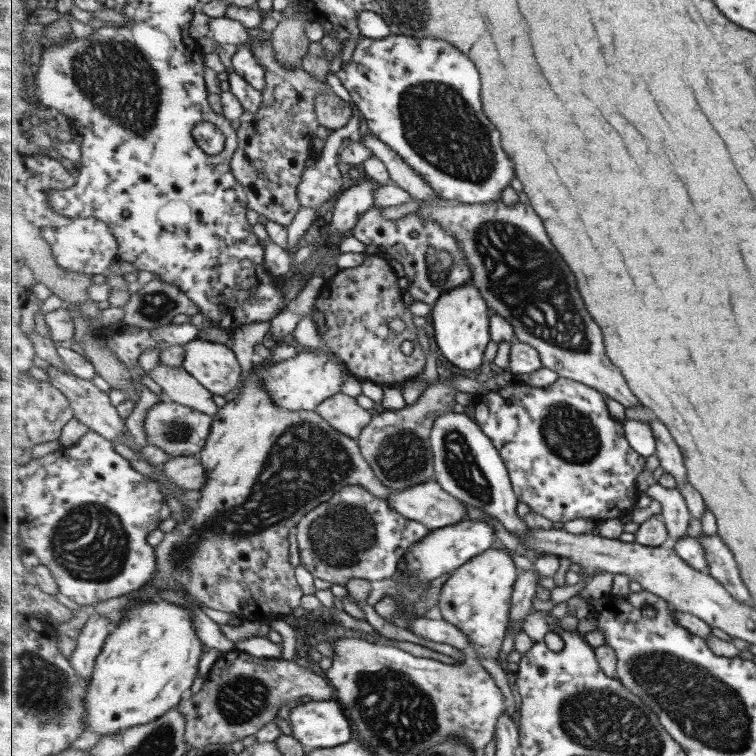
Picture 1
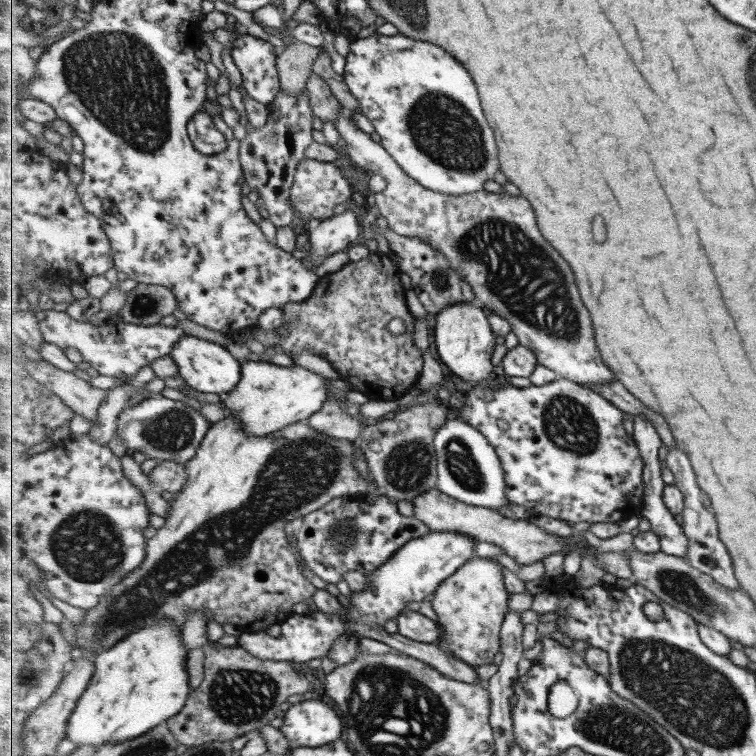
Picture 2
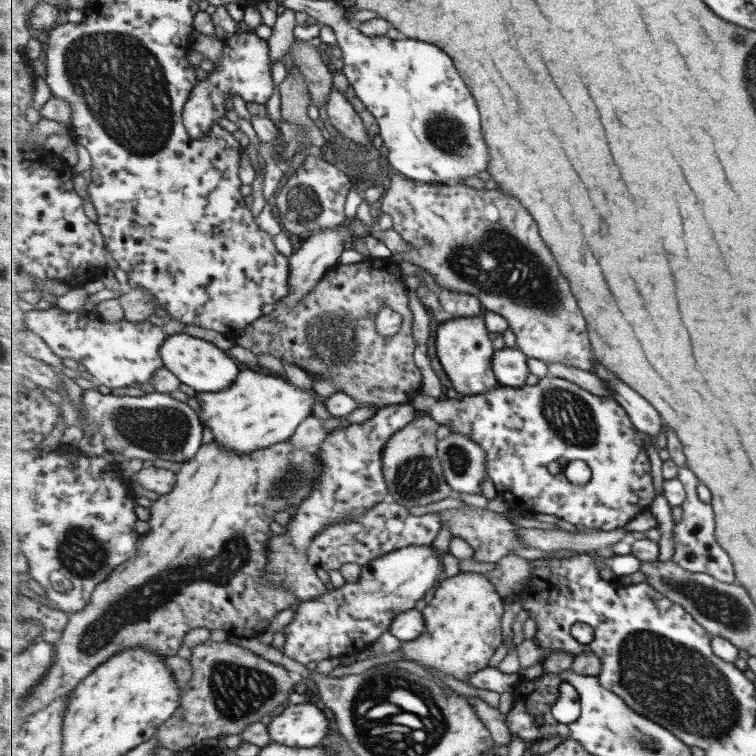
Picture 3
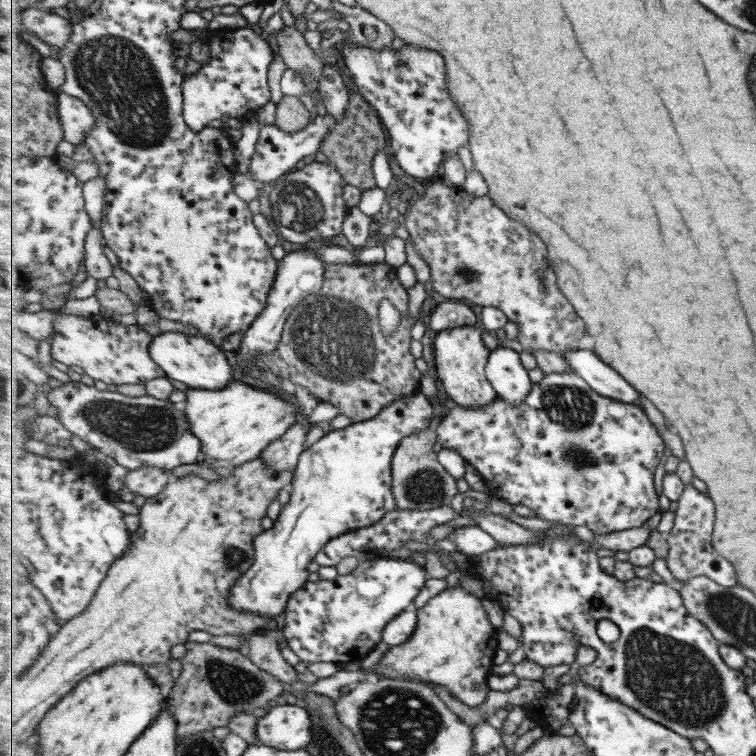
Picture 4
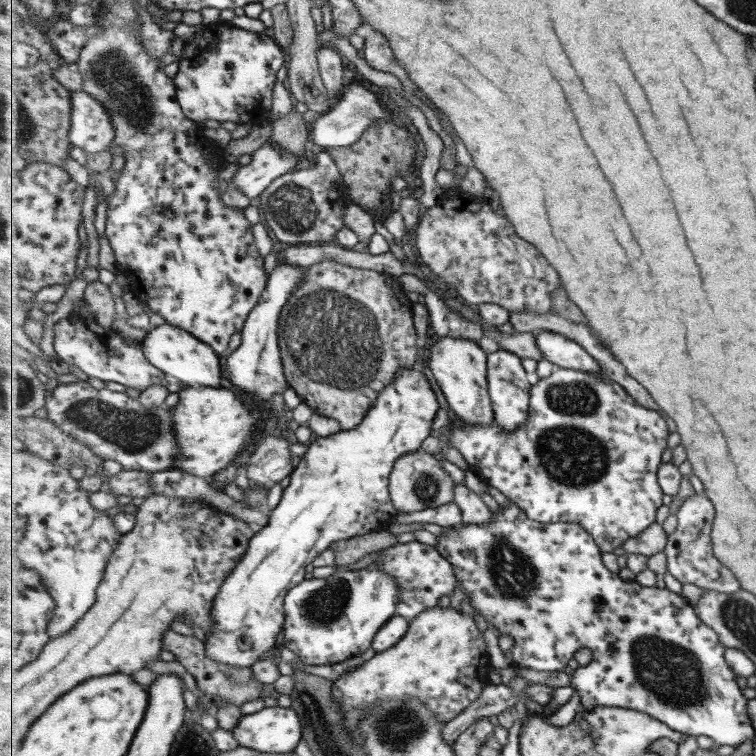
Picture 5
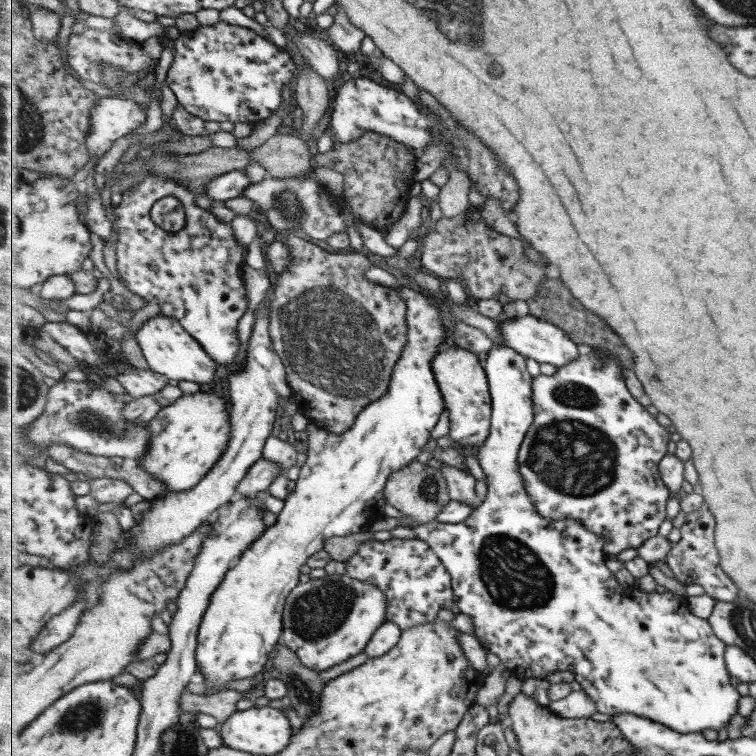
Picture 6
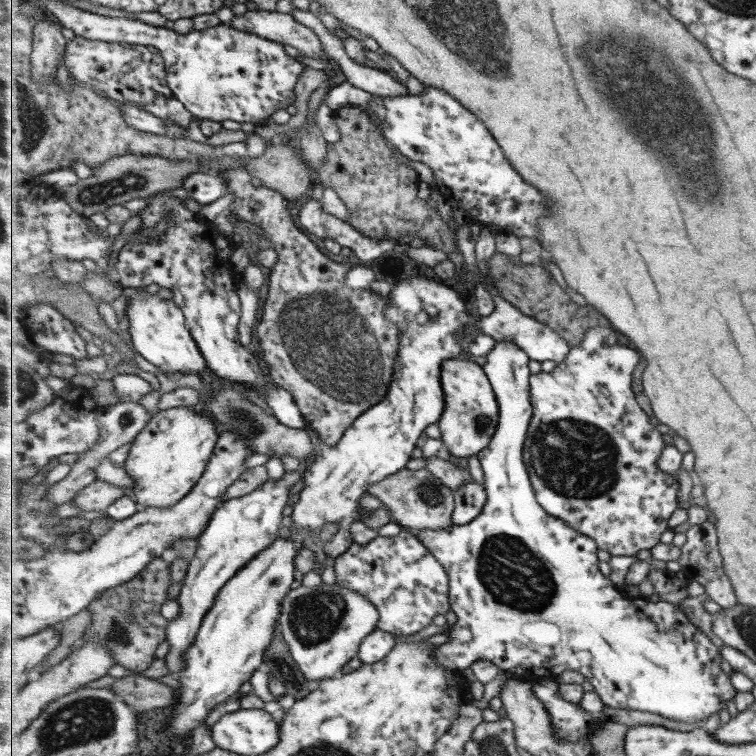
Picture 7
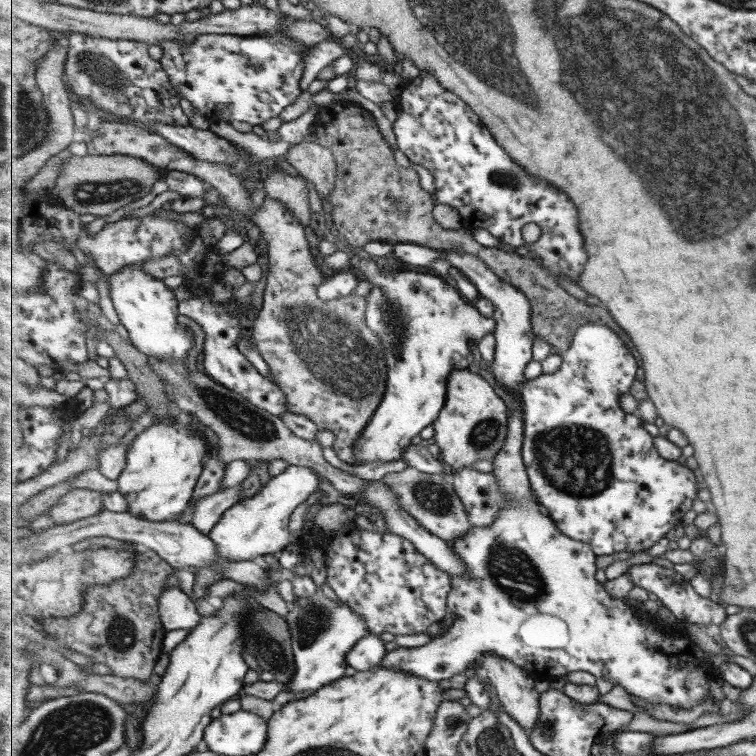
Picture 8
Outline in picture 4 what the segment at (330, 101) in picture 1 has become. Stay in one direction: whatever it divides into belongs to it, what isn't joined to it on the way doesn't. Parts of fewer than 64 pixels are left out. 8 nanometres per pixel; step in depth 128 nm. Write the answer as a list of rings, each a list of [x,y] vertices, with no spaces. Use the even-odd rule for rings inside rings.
[[[283,26],[276,32],[278,51],[281,53],[288,68],[297,72],[309,72],[315,80],[323,77],[323,68],[326,64],[319,58],[319,53],[313,50],[303,33],[296,27]]]

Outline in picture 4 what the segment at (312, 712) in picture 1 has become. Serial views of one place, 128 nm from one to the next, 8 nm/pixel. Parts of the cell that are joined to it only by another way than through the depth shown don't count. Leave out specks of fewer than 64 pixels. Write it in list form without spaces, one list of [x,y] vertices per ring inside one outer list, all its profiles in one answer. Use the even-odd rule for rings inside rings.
[[[301,703],[273,704],[266,709],[266,714],[257,720],[257,737],[259,744],[283,751],[307,749],[307,746],[313,741],[311,713]]]

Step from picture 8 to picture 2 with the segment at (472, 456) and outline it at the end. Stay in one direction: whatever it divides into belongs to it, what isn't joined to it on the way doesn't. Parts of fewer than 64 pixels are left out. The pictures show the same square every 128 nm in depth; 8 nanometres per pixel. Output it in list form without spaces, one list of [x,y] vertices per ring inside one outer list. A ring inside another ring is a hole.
[[[461,301],[453,303],[436,314],[434,326],[436,350],[440,360],[459,378],[476,382],[483,386],[490,381],[493,372],[493,350],[497,346],[496,333],[493,332],[489,315],[485,314],[483,306],[477,301]]]

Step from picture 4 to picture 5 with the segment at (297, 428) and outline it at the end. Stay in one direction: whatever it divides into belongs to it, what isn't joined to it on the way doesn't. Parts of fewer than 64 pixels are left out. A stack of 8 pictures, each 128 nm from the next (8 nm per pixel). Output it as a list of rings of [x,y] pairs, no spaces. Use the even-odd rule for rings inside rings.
[[[267,435],[246,468],[248,480],[272,485],[291,476],[296,469],[291,455],[291,446],[293,442],[289,437]]]

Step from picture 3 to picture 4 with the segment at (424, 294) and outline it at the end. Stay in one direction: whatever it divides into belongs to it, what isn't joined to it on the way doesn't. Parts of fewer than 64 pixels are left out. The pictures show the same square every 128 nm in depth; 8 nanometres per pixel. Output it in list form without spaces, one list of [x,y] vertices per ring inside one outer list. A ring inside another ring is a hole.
[[[444,299],[432,305],[426,323],[439,333],[453,327],[477,325],[479,318],[468,302]]]

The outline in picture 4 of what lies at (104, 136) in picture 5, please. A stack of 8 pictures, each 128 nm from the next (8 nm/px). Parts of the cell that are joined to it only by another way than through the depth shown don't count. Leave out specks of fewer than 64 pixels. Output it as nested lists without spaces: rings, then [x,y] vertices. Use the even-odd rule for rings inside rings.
[[[58,90],[61,125],[64,126],[64,139],[73,146],[83,144],[95,125],[91,108],[80,98]]]

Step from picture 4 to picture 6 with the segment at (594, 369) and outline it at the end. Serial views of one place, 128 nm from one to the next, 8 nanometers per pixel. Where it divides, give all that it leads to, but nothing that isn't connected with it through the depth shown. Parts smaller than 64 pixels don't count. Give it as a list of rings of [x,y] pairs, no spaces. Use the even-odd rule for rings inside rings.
[[[531,314],[499,321],[499,331],[503,335],[505,346],[516,349],[527,359],[547,362],[556,368],[567,366],[581,356],[577,343],[562,328]]]

